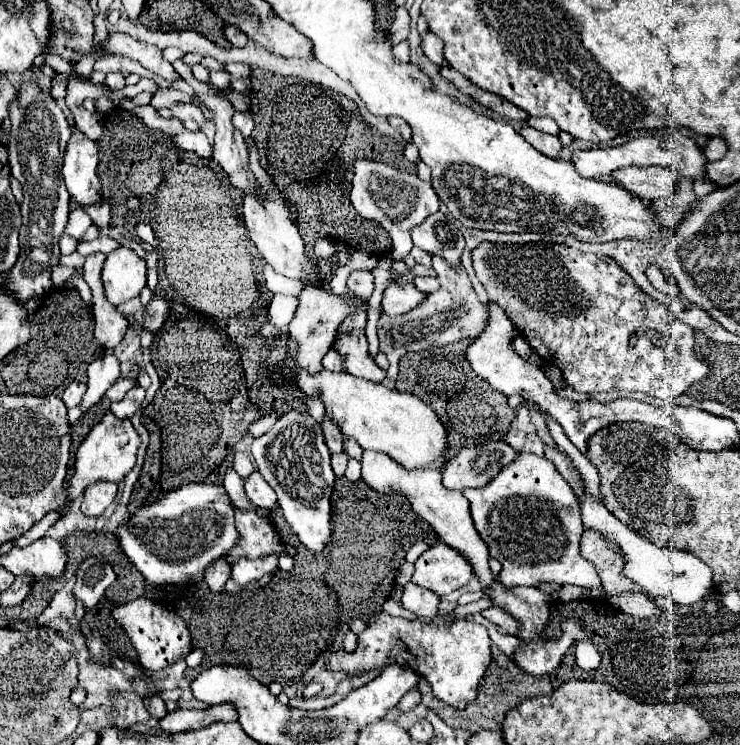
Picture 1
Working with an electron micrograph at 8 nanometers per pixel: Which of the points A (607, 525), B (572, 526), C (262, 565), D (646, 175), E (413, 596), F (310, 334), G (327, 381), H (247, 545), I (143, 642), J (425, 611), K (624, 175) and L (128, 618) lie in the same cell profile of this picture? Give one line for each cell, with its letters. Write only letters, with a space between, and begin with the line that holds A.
A
B
C
D K
E J
F
G
H
I L

